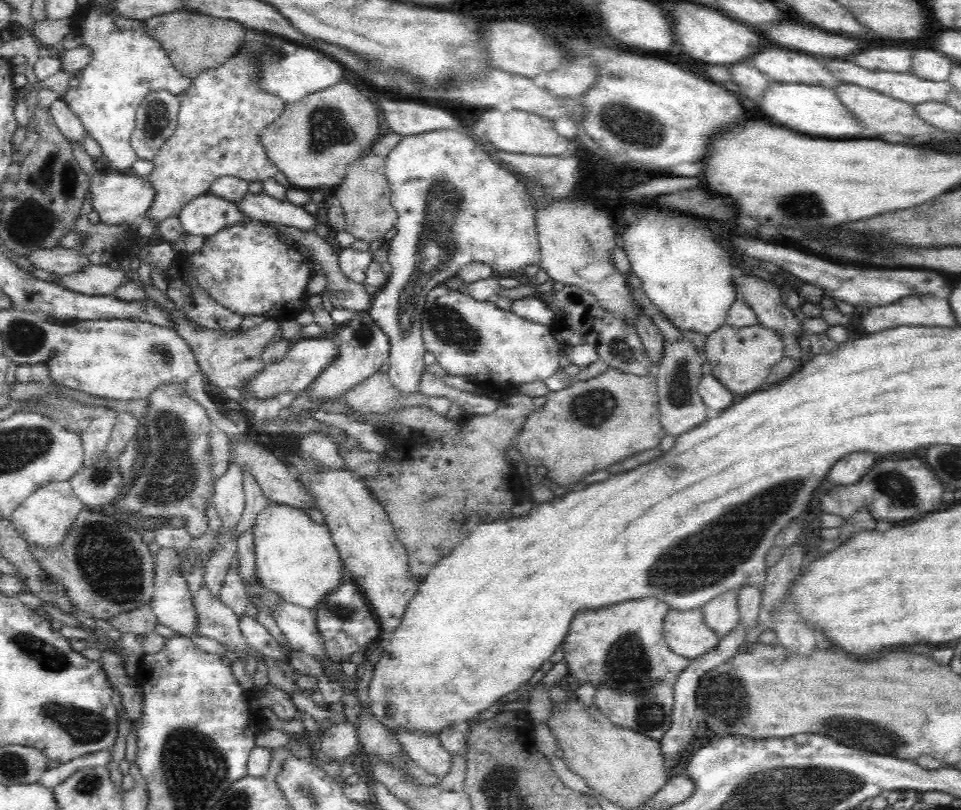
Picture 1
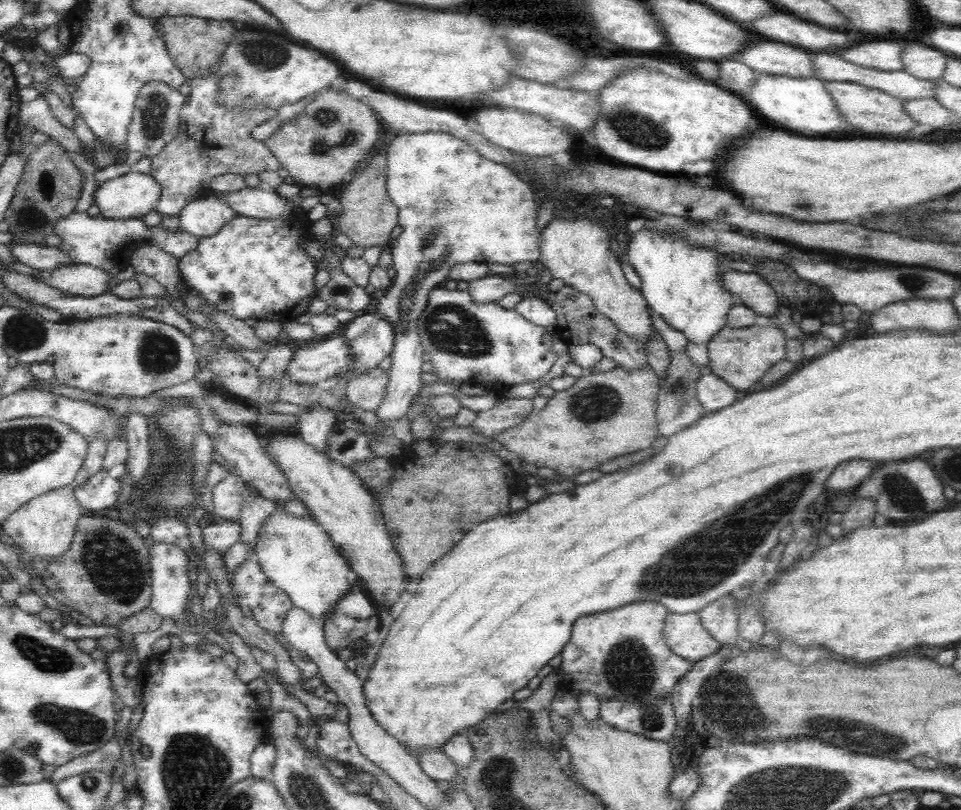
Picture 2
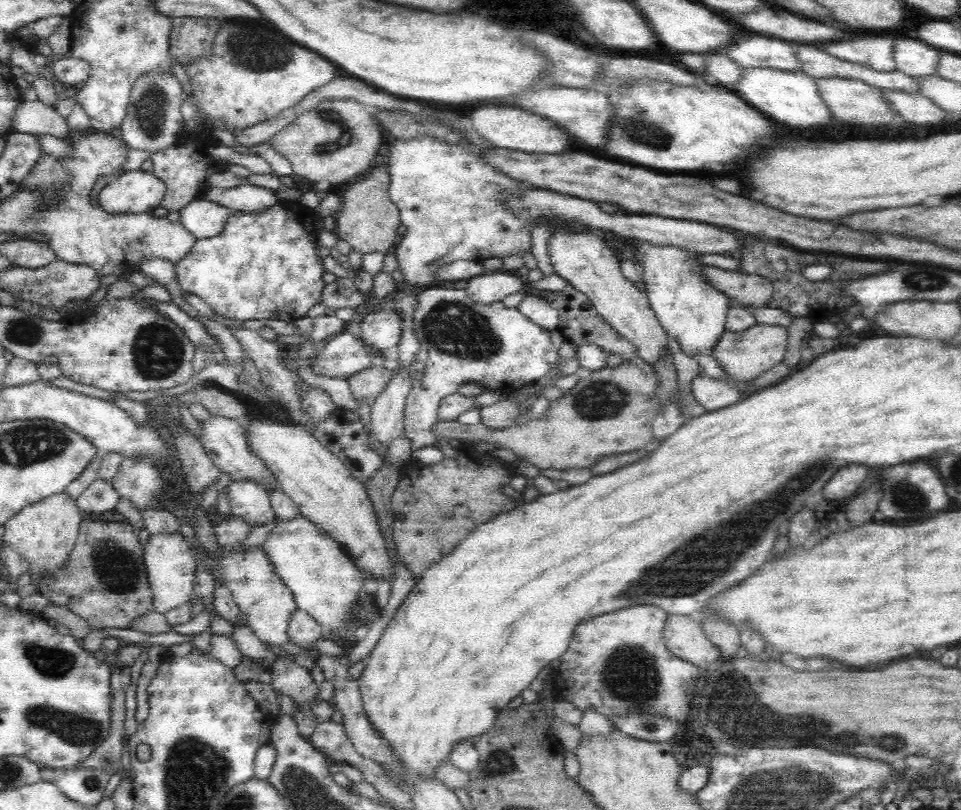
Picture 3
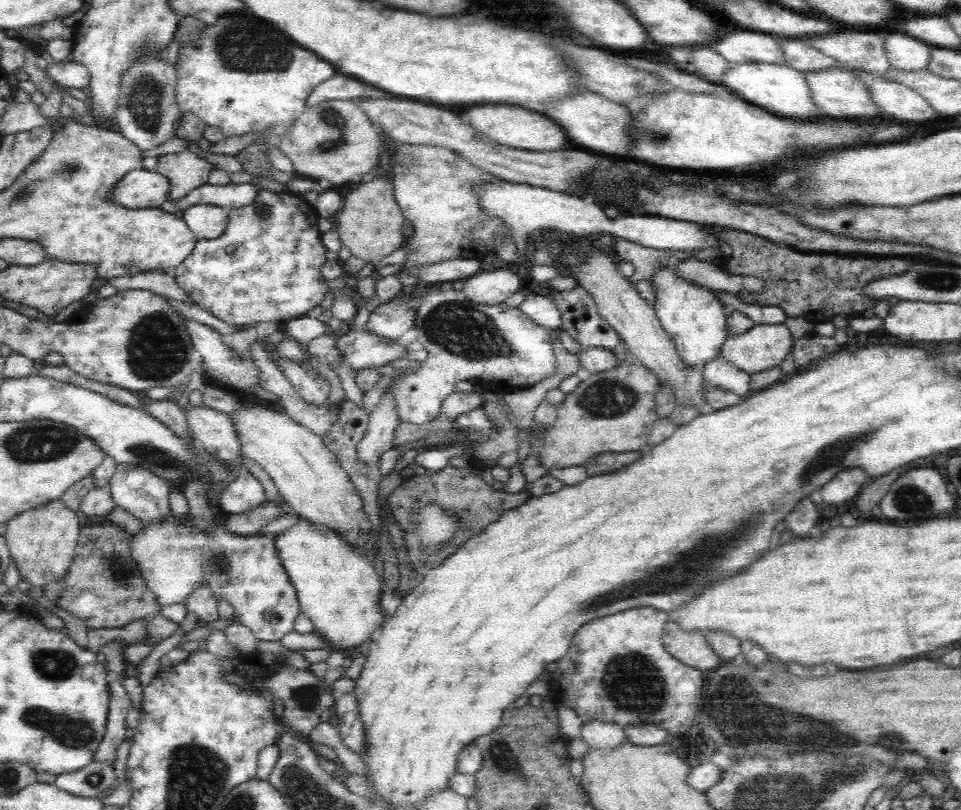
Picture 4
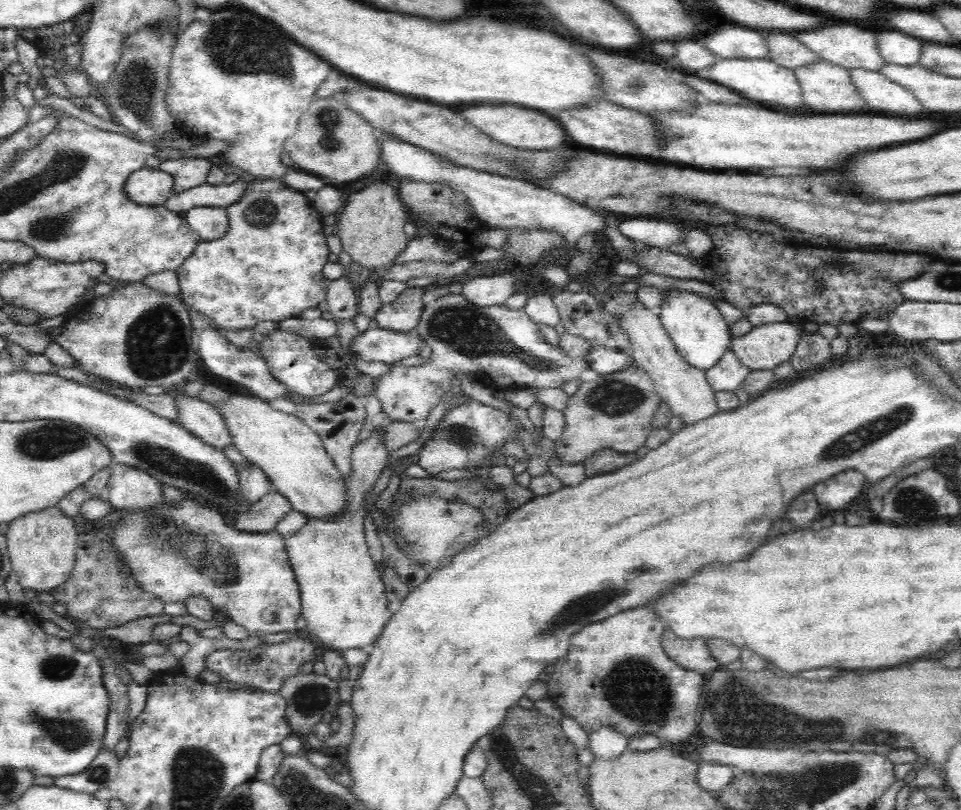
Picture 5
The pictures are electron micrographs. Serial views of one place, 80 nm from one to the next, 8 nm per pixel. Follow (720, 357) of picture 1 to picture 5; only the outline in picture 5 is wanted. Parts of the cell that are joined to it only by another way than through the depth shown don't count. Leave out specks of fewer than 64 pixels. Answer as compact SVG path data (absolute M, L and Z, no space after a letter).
M788 320L784 322L770 322L770 324L753 327L744 336L731 339L729 348L736 353L742 364L748 367L750 371L772 371L776 366L788 362L789 358L794 354L797 344L801 341L800 337L803 333L802 329Z

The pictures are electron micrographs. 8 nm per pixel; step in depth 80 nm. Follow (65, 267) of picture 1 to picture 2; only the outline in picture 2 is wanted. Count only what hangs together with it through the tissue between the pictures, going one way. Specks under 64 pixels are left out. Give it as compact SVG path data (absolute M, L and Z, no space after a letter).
M30 243L10 244L10 252L16 262L37 271L53 270L61 265L75 264L66 257L63 250L56 246Z

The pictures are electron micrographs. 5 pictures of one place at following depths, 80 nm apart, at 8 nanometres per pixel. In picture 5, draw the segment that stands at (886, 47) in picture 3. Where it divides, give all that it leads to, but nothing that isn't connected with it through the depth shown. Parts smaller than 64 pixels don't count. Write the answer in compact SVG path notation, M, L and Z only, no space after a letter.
M854 24L818 26L818 28L794 32L793 36L794 39L800 41L800 44L806 46L821 59L847 69L864 68L878 71L878 68L885 62L876 48L876 34L870 32L870 30L862 30L862 28L854 26Z

